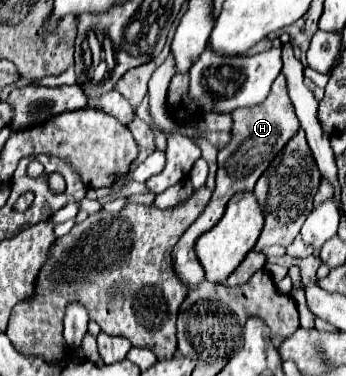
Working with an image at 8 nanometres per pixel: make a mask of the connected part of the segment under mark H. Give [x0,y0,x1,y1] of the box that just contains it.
[172,74,300,288]

